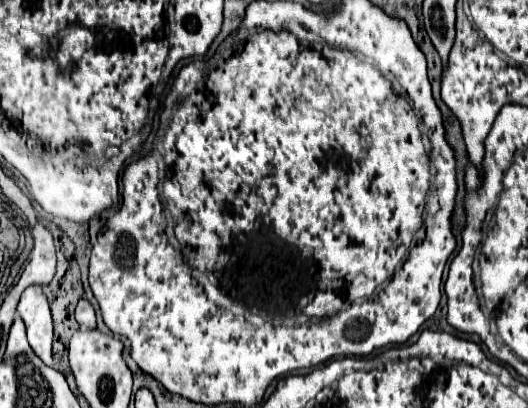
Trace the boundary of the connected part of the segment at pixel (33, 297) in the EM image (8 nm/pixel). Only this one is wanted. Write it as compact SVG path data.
M26 289L18 303L18 315L26 323L28 343L34 353L46 365L52 365L52 315L44 293Z

